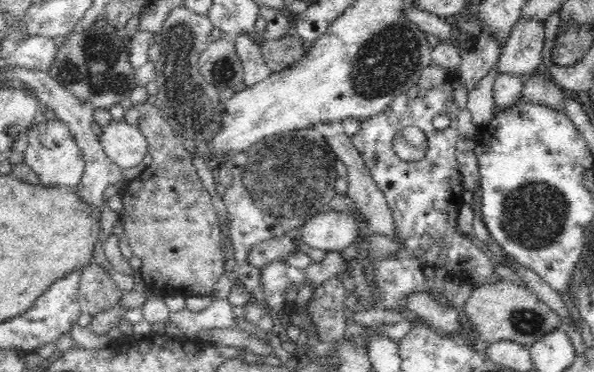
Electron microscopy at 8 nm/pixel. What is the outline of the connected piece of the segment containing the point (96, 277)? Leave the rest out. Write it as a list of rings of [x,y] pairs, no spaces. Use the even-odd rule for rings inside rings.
[[[95,263],[85,267],[80,279],[78,302],[83,313],[91,316],[118,303],[123,290],[111,280],[107,271]]]

